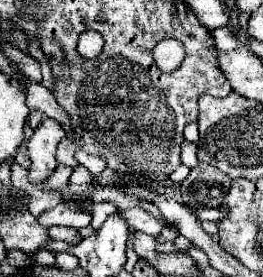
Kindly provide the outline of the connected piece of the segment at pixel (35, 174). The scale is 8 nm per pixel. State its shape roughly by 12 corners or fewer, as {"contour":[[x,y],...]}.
{"contour":[[44,119],[28,139],[28,181],[42,187],[56,171],[66,131]]}

